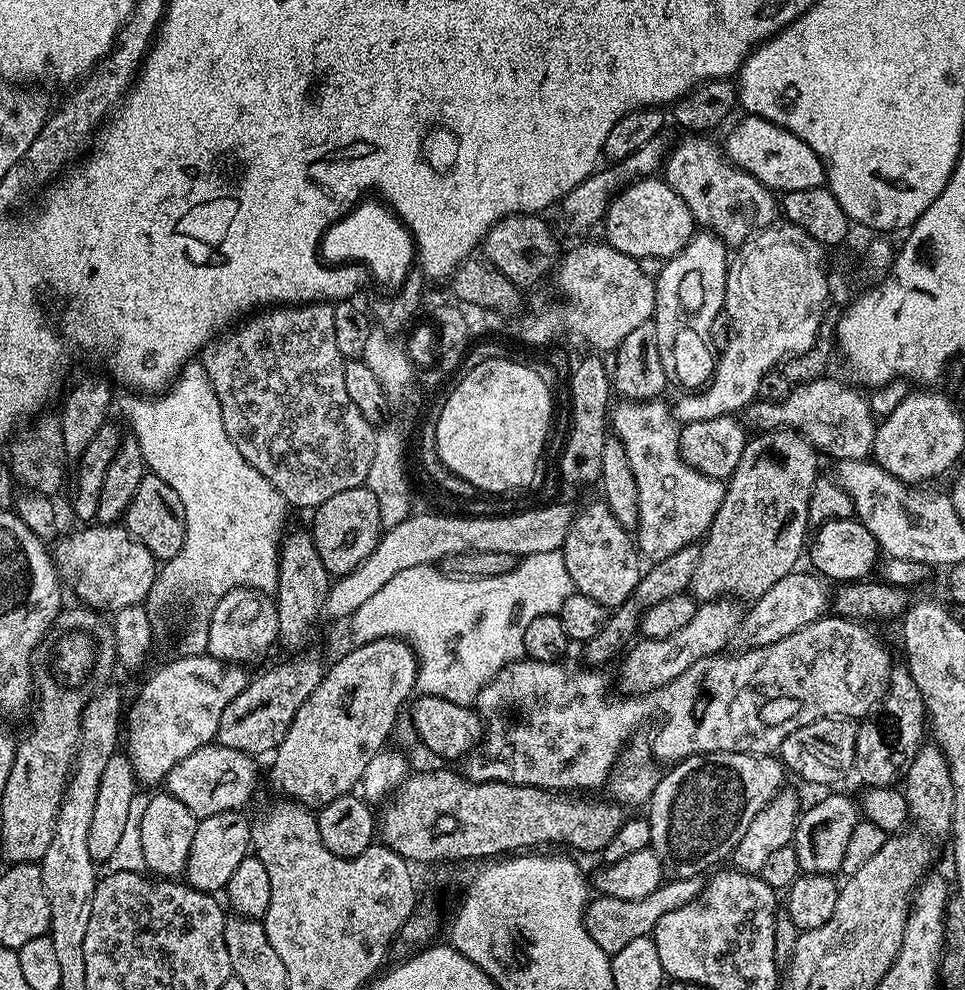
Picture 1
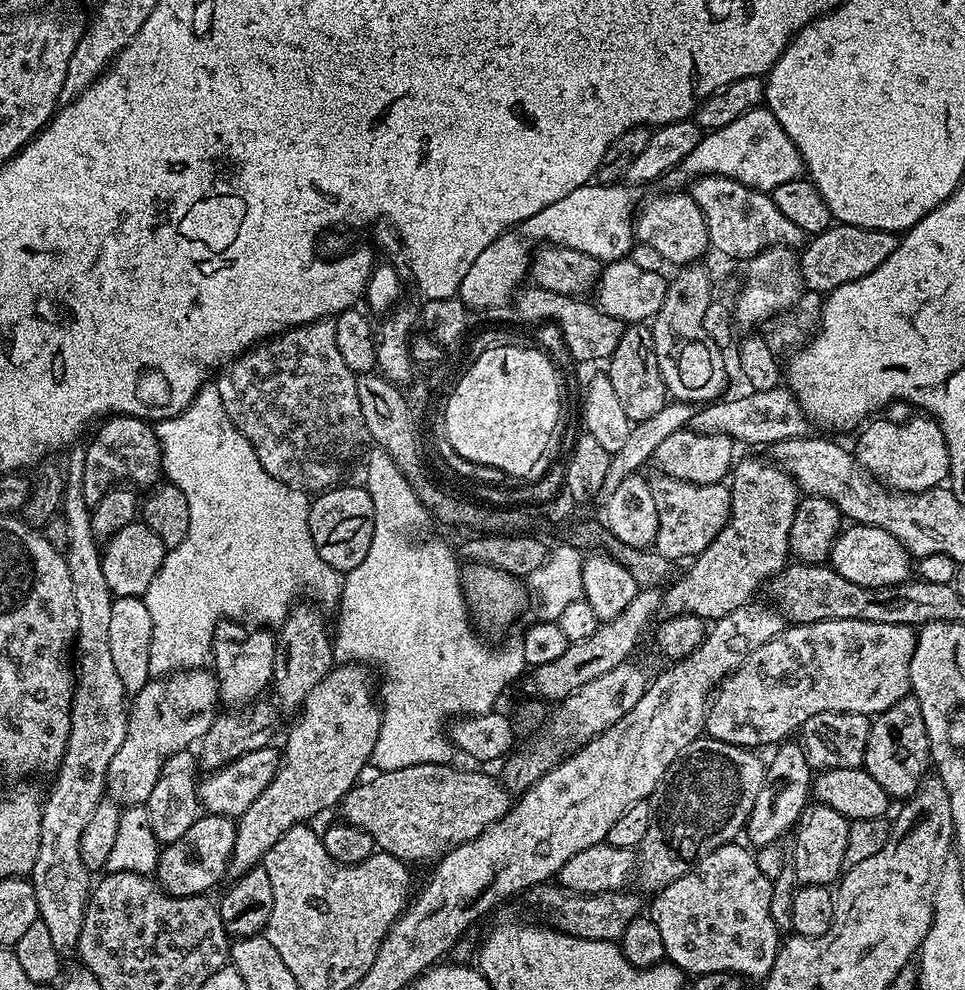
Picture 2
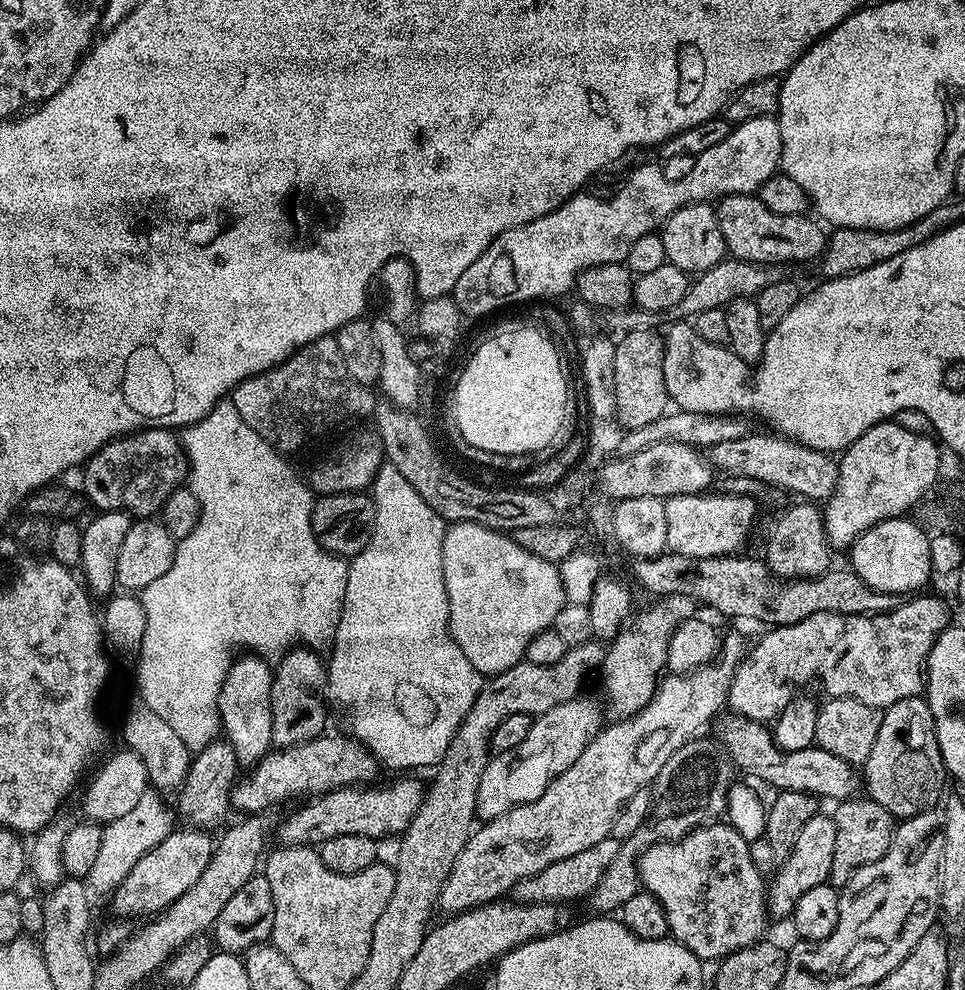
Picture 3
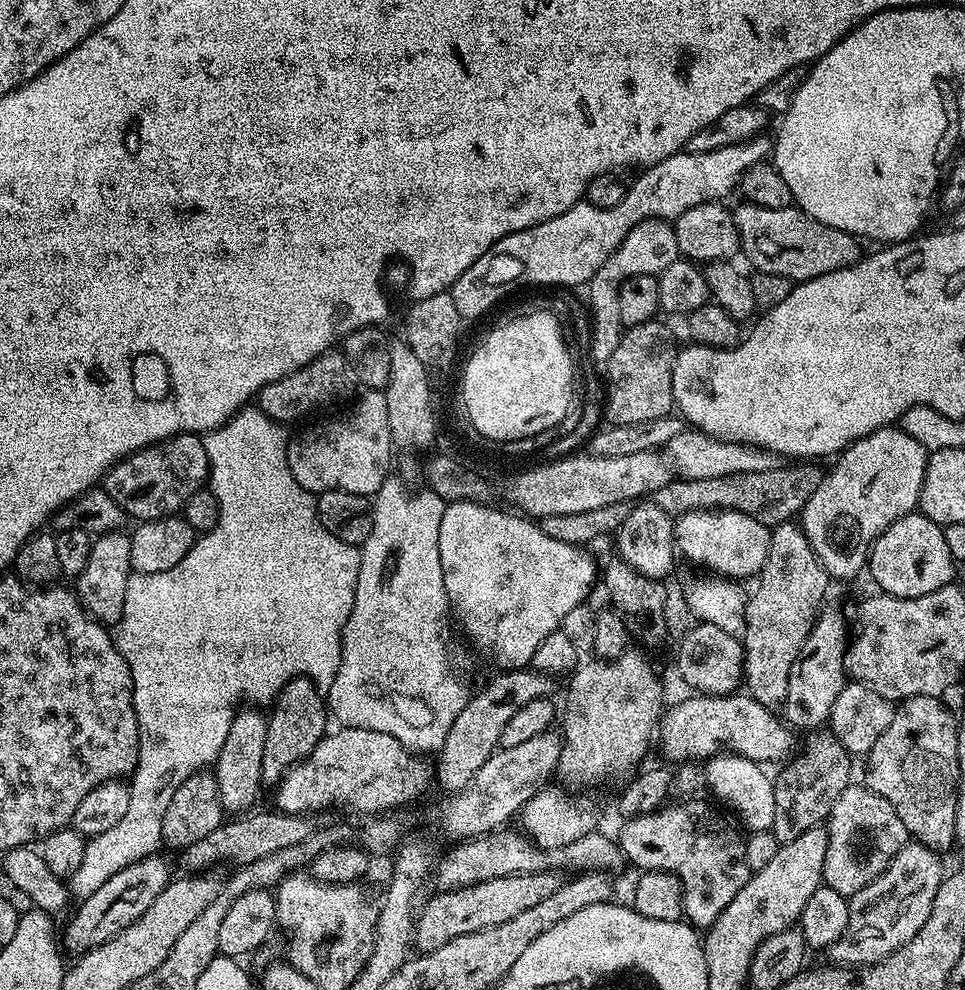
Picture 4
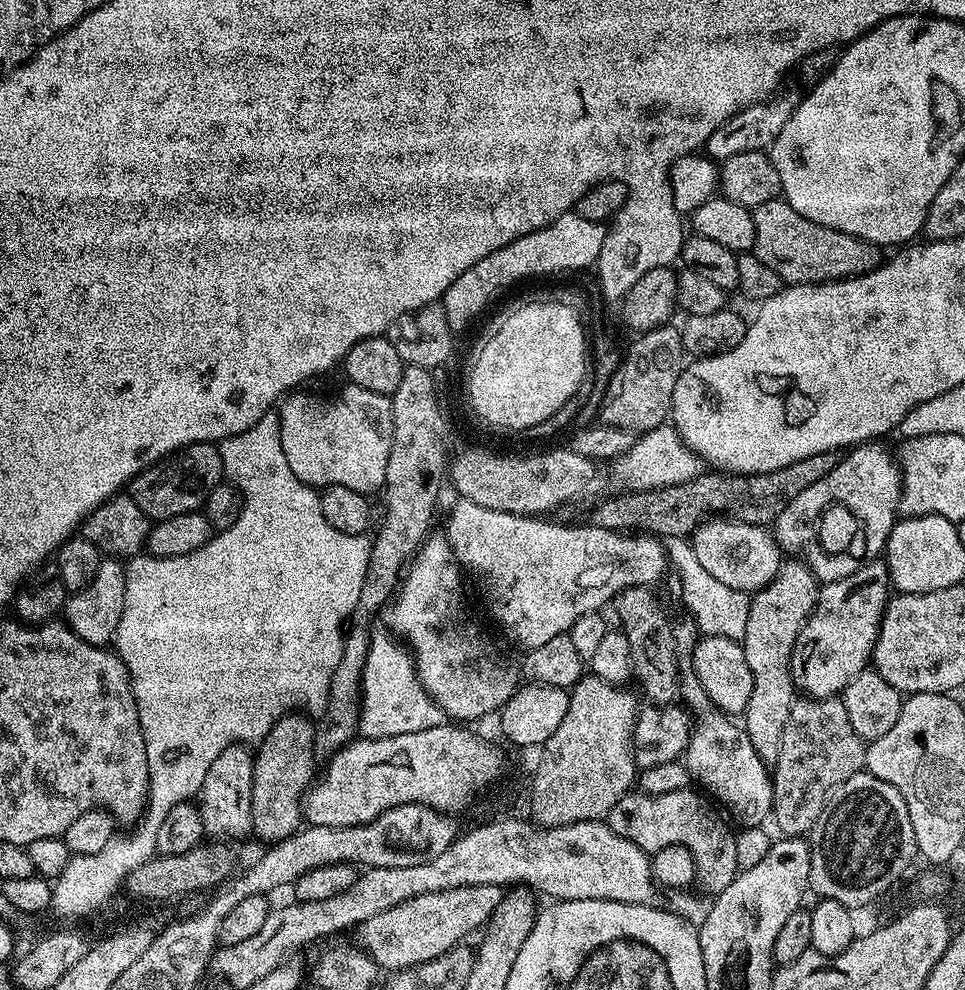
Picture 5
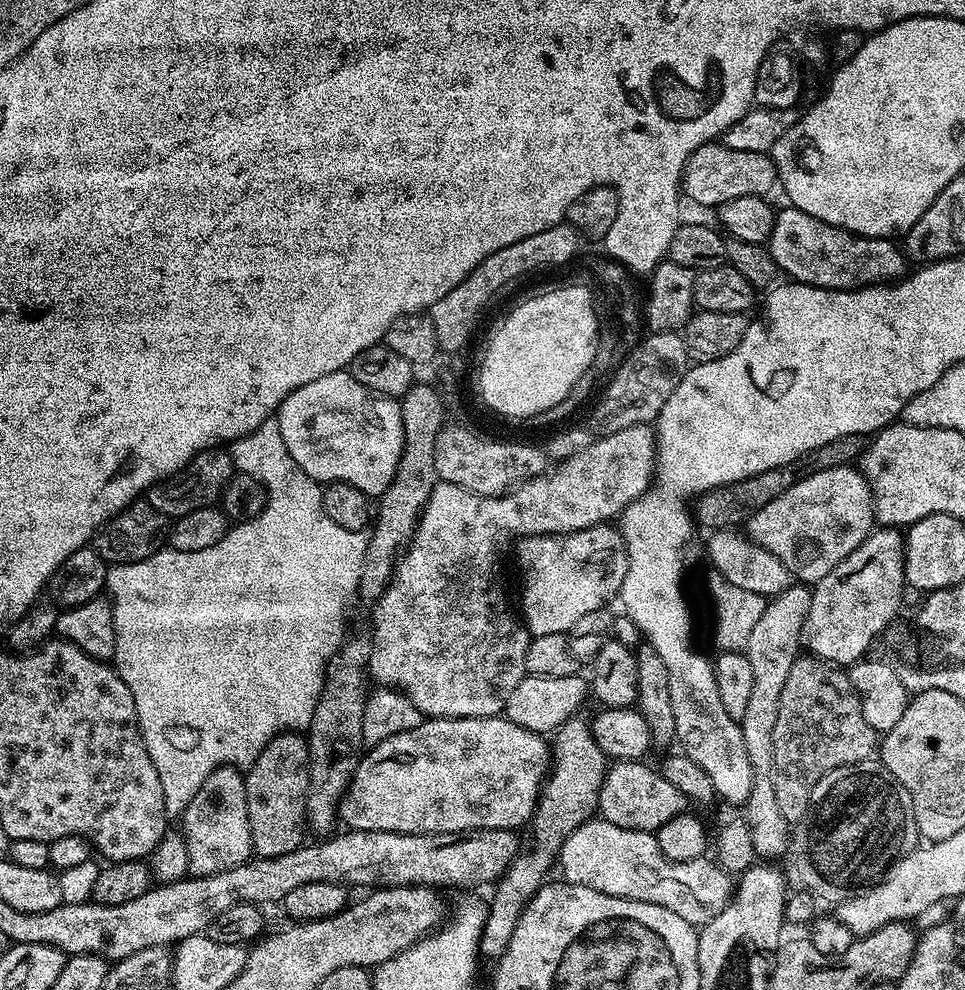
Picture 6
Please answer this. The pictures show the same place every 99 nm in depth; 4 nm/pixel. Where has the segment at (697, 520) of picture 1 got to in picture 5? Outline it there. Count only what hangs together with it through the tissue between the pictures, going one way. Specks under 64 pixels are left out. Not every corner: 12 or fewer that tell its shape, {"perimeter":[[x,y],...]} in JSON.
{"perimeter":[[707,520],[696,563],[736,592],[758,593],[782,549],[758,524]]}

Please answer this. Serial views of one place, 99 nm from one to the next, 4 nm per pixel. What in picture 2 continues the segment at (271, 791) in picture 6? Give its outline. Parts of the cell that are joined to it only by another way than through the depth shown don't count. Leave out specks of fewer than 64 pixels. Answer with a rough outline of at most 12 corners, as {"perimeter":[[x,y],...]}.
{"perimeter":[[297,602],[275,633],[270,688],[299,709],[334,667],[315,603]]}

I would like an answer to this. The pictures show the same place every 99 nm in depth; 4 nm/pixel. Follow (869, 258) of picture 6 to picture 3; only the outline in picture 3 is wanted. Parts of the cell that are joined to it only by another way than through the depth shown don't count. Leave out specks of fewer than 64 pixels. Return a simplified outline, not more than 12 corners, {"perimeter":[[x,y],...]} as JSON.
{"perimeter":[[759,195],[715,205],[735,259],[819,261],[826,232],[807,215],[774,214]]}

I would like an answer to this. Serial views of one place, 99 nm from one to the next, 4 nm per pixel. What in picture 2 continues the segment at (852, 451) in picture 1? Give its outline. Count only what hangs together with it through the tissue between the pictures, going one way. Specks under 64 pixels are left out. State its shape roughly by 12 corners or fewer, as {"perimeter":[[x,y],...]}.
{"perimeter":[[791,389],[749,391],[699,407],[694,433],[771,446],[807,436]]}

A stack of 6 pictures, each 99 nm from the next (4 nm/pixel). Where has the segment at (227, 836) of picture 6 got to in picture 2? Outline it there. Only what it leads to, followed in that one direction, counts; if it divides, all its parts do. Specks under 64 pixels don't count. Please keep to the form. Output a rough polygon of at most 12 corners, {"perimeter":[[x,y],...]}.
{"perimeter":[[227,618],[210,660],[225,705],[269,691],[276,637]]}

